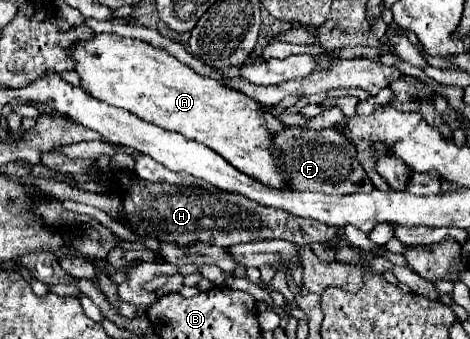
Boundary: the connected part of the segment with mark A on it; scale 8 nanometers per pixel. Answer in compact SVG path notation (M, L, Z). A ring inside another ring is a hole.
M94 34L86 42L78 42L70 48L70 58L76 64L76 74L80 76L80 86L84 92L100 102L124 108L146 122L152 122L164 130L180 132L188 140L196 140L218 152L240 172L256 178L258 182L274 188L286 188L286 180L280 174L280 166L272 160L272 134L264 126L264 114L258 110L258 102L246 94L226 88L220 82L196 74L190 66L176 60L162 48L154 48L144 40L120 38L118 34Z

